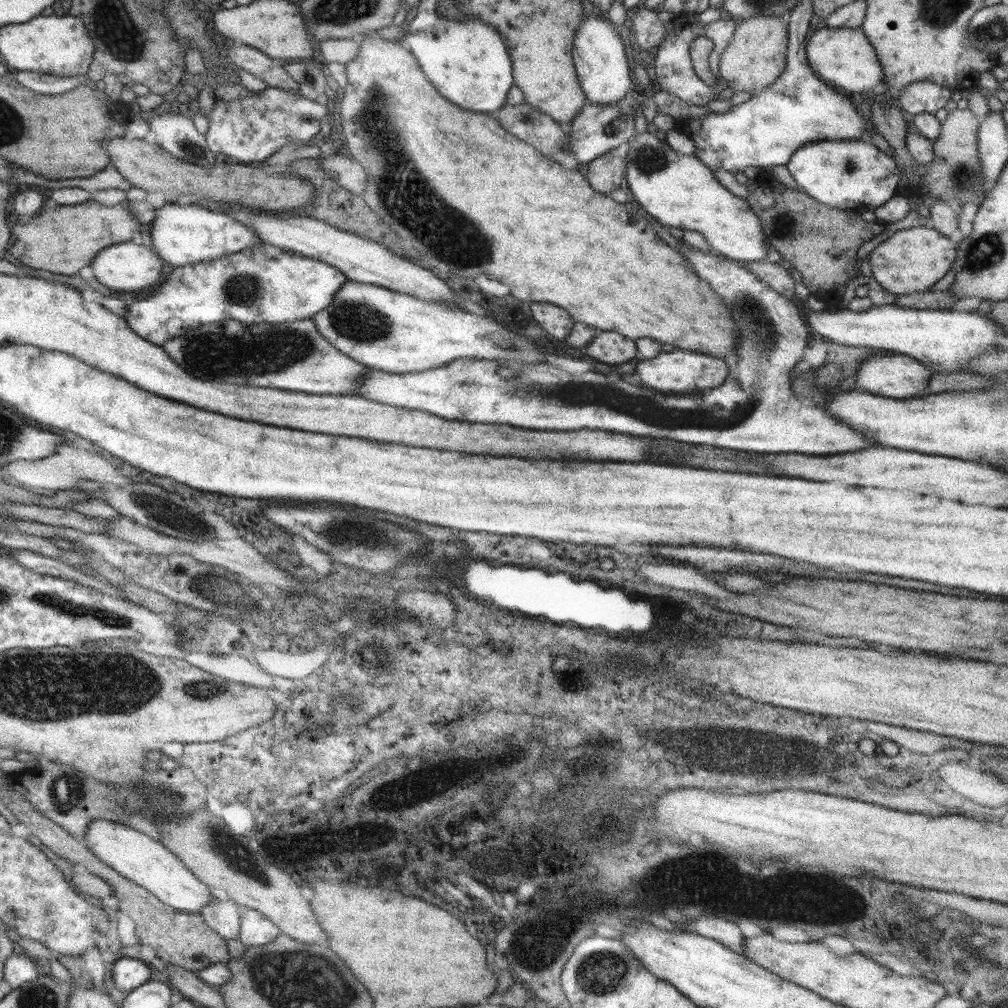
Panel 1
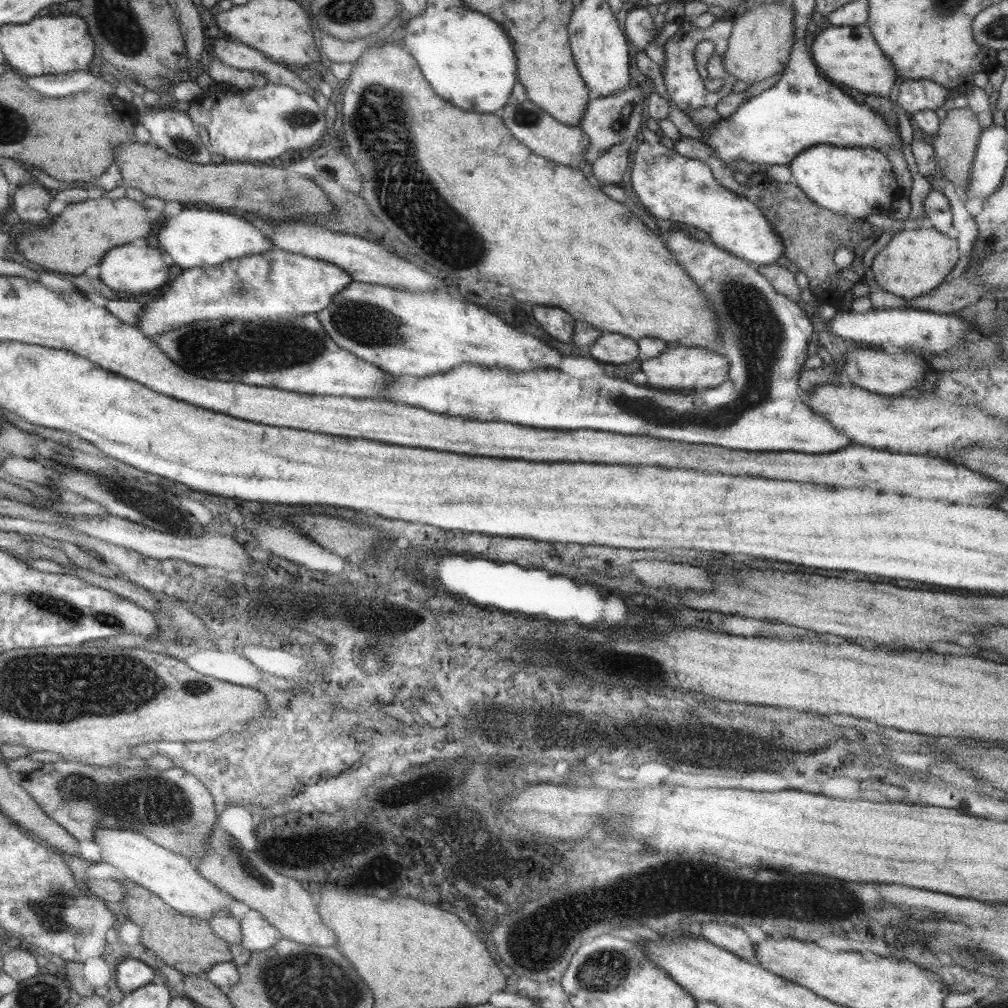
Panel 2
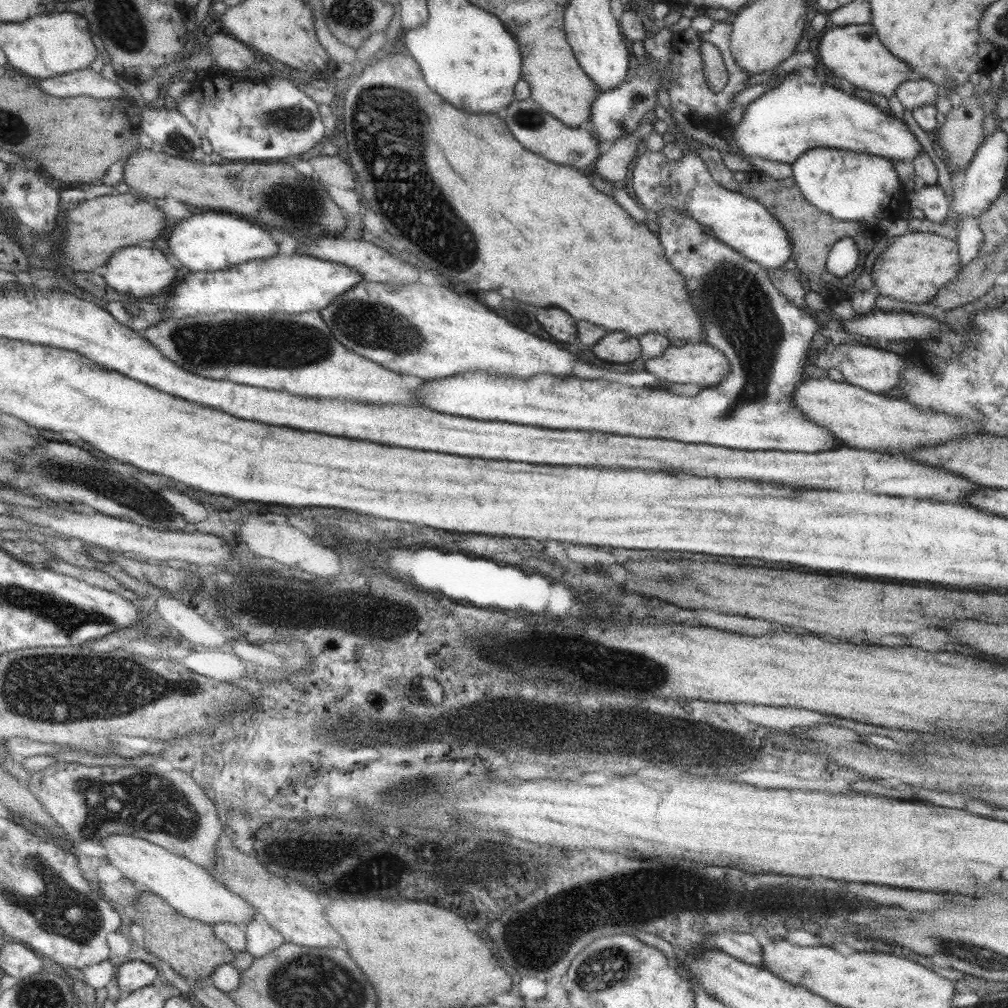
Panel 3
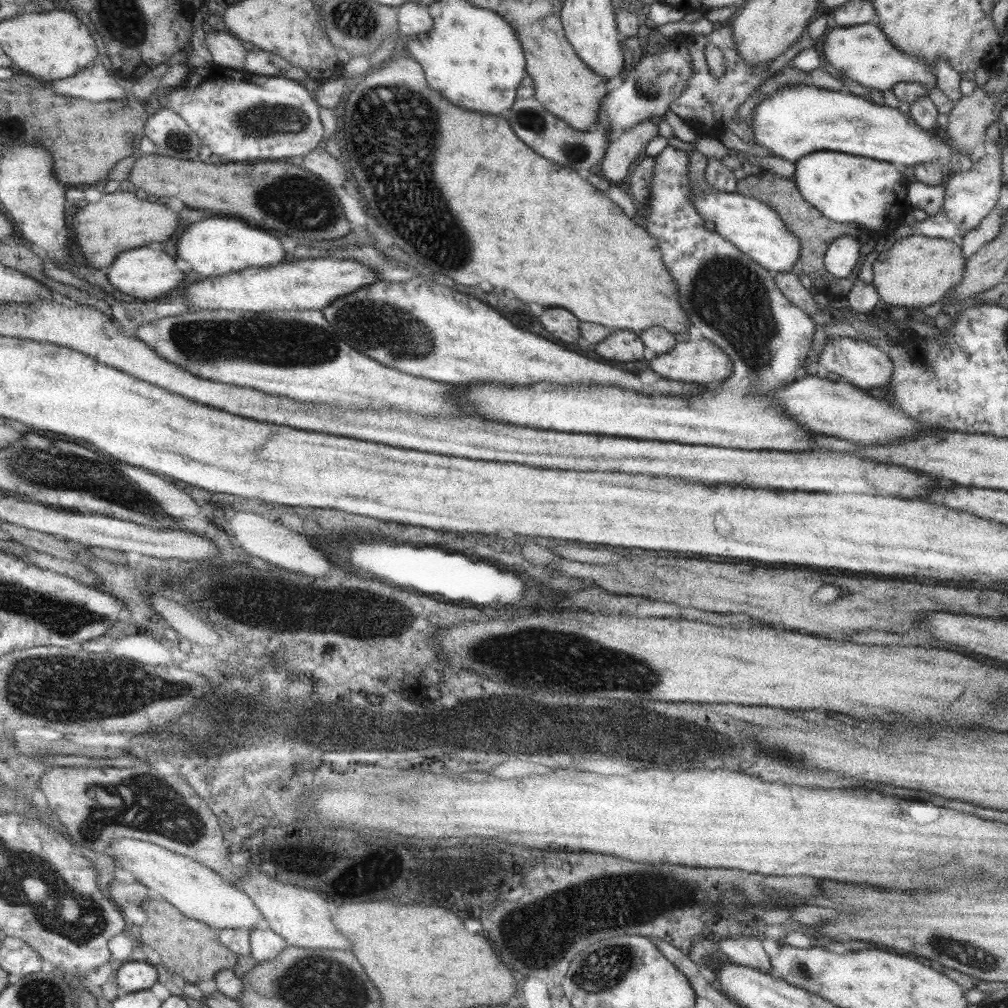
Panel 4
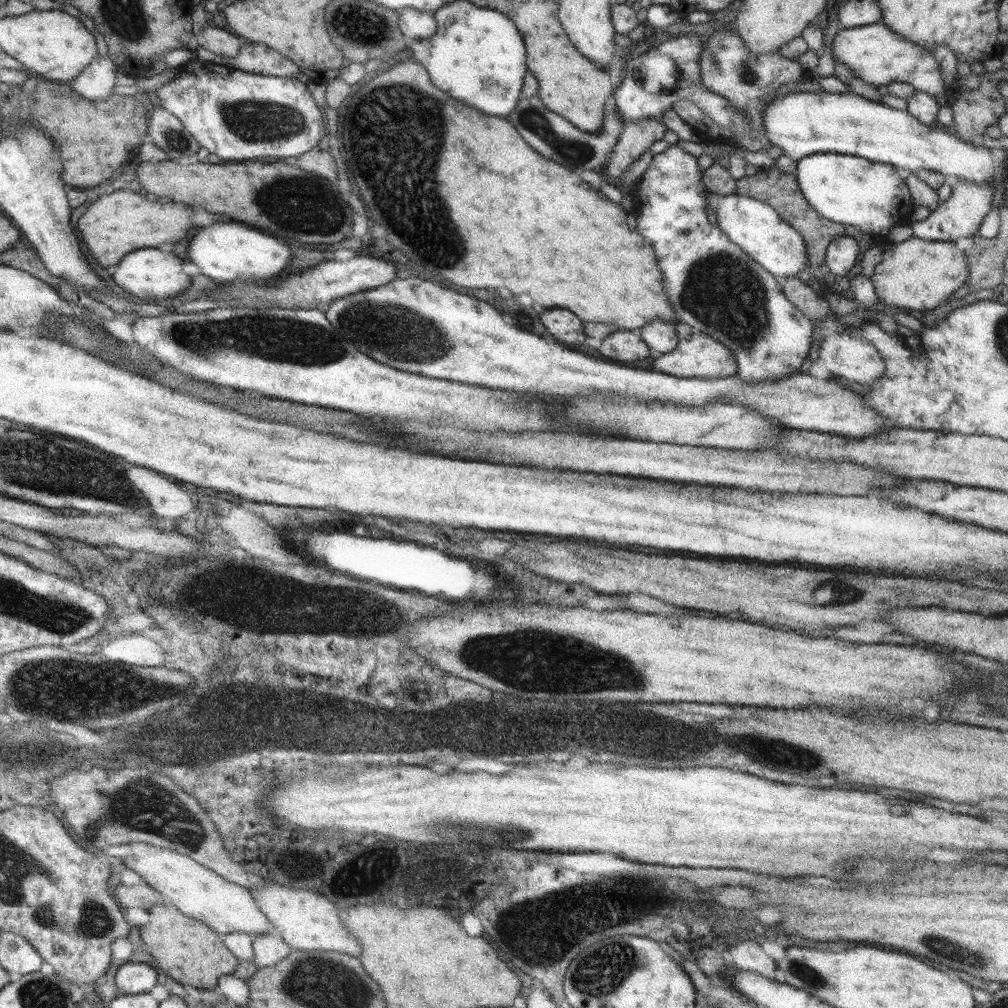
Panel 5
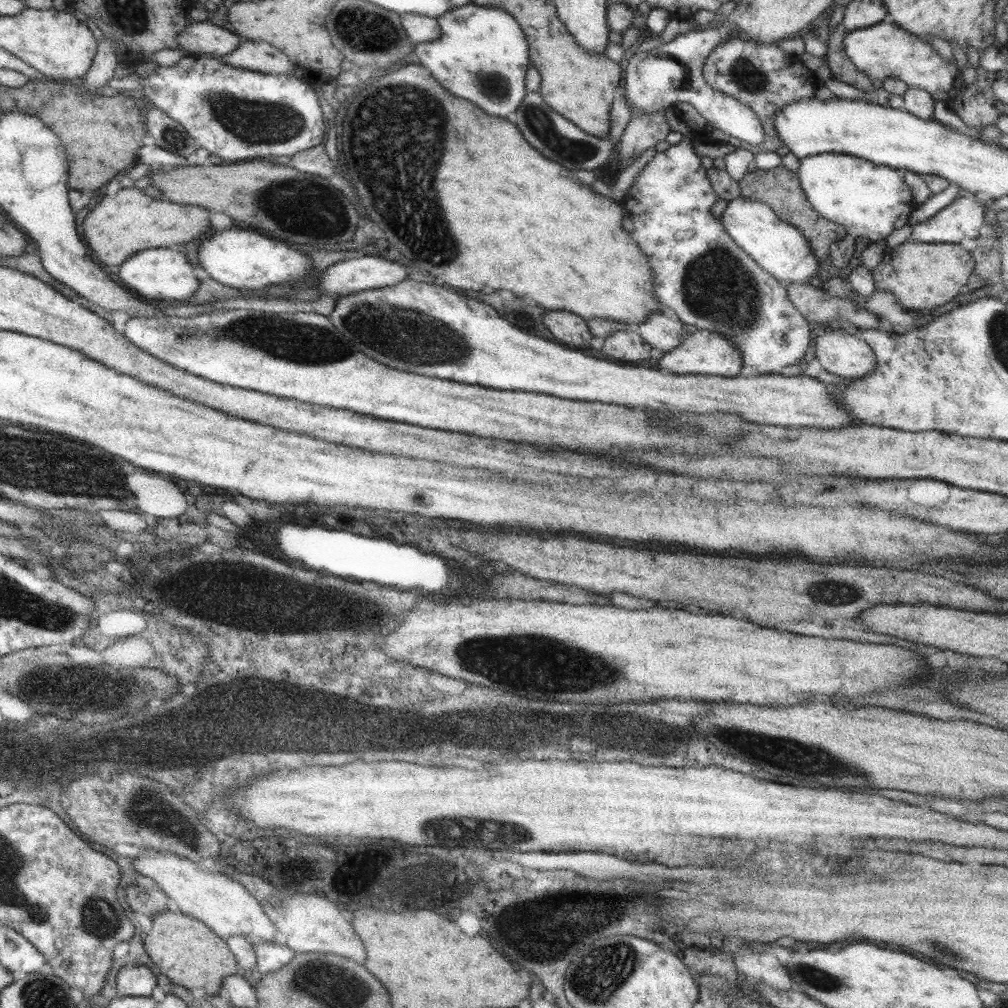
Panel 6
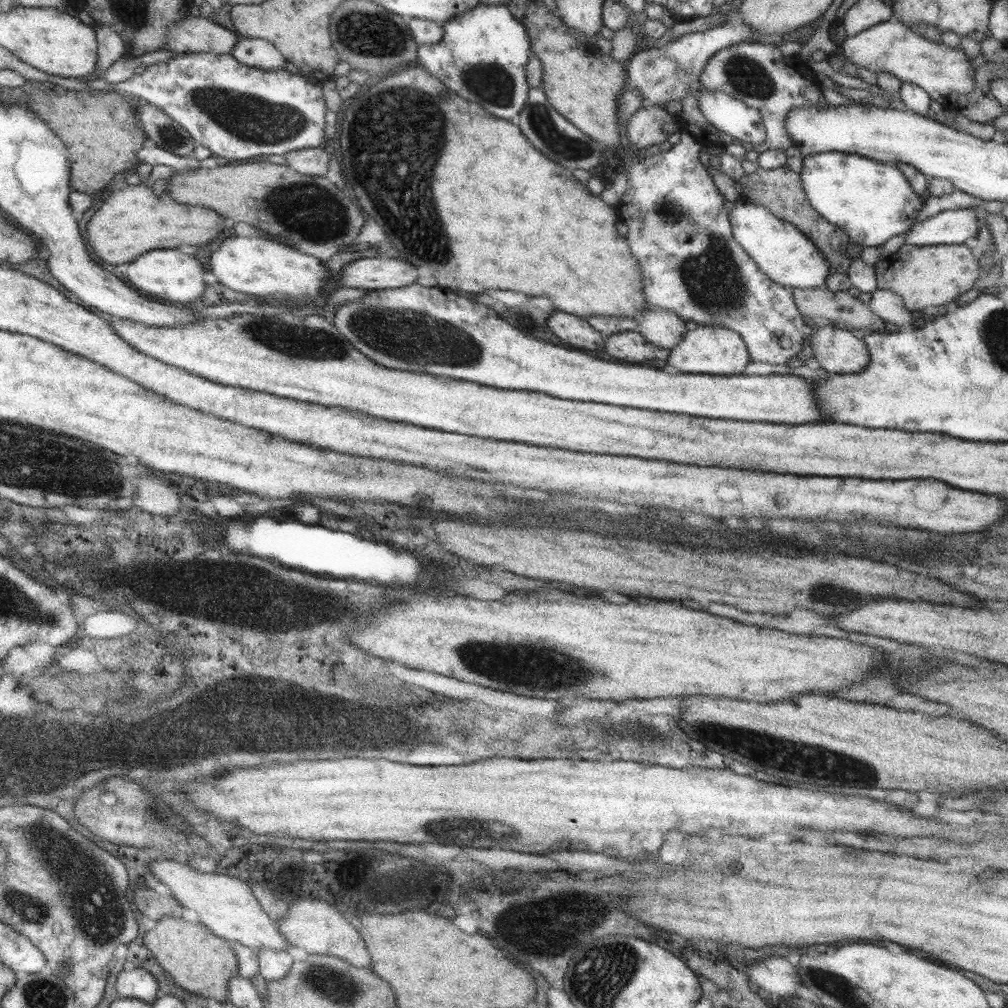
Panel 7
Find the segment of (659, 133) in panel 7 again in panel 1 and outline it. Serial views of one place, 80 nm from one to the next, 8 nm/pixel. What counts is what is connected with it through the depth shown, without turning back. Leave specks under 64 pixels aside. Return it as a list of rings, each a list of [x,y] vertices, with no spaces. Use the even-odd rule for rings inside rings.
[[[605,153],[589,163],[585,180],[595,192],[609,196],[615,188],[619,188],[624,168],[624,158]]]

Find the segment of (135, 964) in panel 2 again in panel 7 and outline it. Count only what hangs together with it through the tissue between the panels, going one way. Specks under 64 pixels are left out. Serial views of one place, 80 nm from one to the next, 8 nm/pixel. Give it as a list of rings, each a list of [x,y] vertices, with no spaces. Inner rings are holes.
[[[136,967],[119,974],[118,991],[123,997],[152,1003],[157,998],[157,983],[145,967]]]

